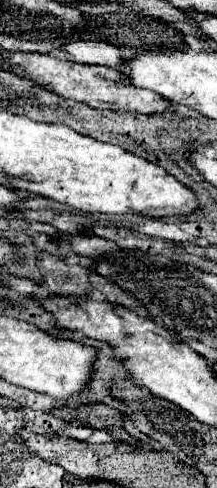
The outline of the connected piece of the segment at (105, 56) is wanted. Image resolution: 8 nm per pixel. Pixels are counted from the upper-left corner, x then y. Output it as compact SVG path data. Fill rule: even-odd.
M74 41L64 45L64 51L68 51L68 59L76 63L106 67L118 67L126 63L126 55L120 51L120 47L106 45L104 41Z

